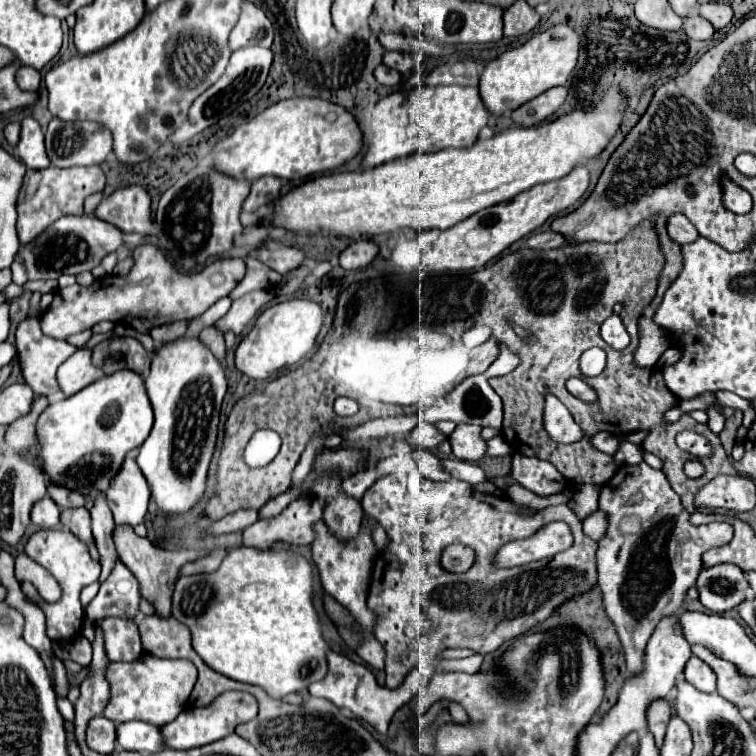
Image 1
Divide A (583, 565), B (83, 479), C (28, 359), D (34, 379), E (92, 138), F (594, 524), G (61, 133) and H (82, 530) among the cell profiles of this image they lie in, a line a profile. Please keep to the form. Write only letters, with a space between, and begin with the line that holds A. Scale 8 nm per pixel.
A
B
C D
E G
F
H

